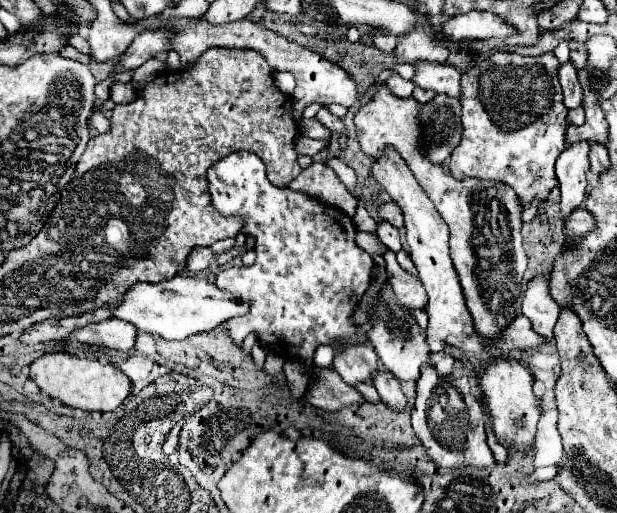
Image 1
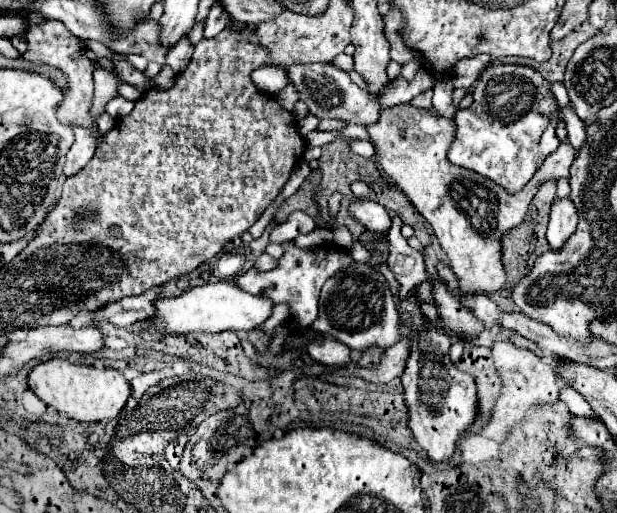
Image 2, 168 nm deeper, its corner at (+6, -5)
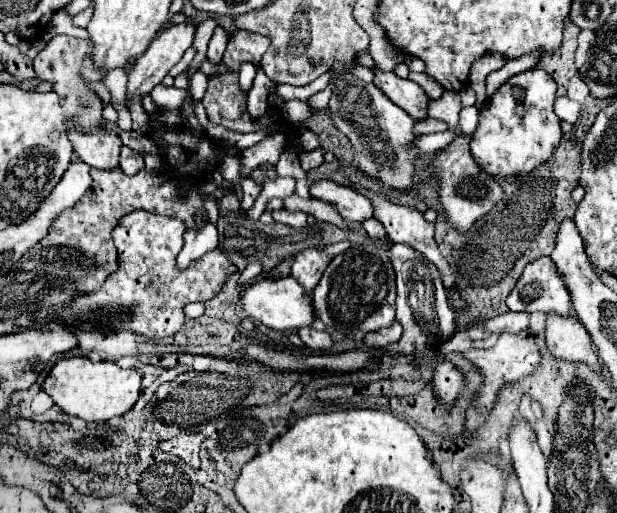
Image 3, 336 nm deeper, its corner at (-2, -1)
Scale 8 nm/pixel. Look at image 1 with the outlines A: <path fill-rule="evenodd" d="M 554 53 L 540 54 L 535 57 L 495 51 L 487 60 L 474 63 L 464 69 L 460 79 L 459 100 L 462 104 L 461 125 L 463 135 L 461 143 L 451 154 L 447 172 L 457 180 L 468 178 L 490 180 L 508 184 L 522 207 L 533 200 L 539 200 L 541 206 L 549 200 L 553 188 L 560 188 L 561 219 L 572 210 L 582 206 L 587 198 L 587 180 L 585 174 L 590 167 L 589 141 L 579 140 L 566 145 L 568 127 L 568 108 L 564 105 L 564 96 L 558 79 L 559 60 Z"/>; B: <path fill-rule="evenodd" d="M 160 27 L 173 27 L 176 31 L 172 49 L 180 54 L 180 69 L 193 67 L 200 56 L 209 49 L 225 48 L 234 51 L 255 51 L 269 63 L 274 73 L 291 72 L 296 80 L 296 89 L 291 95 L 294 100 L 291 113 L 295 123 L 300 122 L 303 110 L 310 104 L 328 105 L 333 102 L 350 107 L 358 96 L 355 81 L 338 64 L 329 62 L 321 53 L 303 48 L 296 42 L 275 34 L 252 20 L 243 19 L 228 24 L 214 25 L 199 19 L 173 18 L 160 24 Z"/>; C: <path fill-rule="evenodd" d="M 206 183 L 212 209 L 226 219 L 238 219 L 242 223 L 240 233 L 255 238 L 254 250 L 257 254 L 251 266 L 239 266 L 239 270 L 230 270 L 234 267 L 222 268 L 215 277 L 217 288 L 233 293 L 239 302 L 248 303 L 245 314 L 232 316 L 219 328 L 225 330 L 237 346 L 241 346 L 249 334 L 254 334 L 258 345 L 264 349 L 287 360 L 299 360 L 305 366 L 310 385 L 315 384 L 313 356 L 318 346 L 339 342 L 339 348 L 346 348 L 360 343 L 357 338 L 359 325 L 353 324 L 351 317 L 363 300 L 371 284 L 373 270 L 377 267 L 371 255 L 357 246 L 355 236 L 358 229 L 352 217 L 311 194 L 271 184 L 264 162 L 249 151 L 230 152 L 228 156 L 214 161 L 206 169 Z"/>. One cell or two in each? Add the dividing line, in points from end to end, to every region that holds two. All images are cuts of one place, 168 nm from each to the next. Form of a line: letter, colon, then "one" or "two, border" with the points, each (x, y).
A: two, border (566, 145), (556, 157), (553, 167), (558, 186)
B: one
C: one

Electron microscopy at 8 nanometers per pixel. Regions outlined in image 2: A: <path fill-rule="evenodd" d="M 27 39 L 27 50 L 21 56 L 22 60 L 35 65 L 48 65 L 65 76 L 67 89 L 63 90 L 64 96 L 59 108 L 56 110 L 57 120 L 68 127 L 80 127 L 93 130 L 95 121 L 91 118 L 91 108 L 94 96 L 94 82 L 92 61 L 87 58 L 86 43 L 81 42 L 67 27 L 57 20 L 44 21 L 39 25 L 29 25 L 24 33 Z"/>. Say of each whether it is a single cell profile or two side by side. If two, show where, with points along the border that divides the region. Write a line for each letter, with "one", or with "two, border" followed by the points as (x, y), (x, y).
A: one

